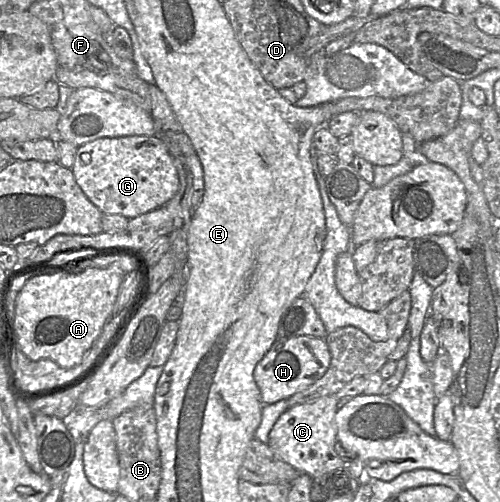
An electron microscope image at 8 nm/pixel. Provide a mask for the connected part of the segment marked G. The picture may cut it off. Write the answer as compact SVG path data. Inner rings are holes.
M155 136L100 138L80 145L71 168L86 197L103 213L133 219L164 206L178 191L179 176L166 145Z

